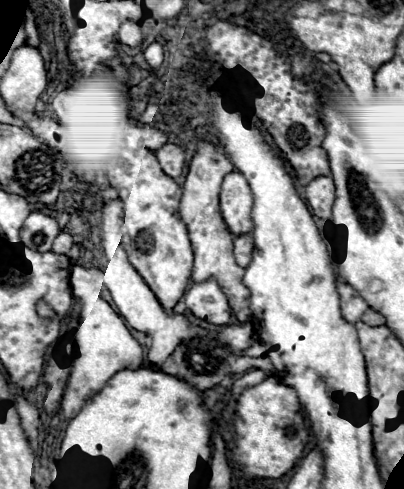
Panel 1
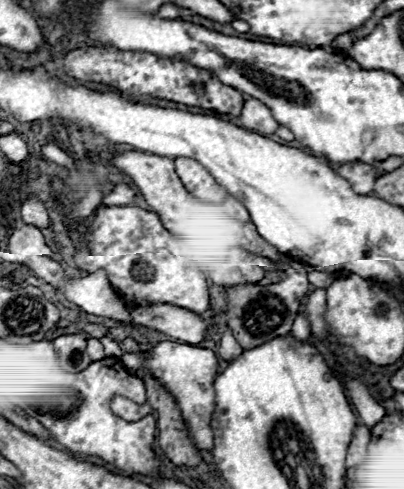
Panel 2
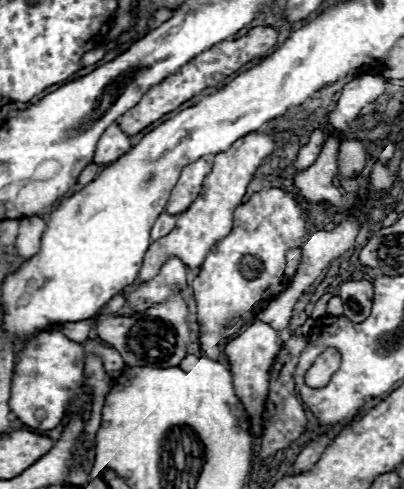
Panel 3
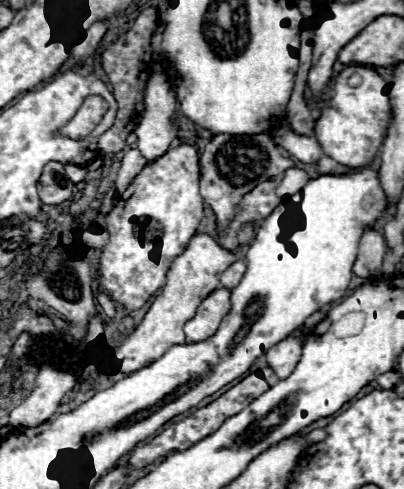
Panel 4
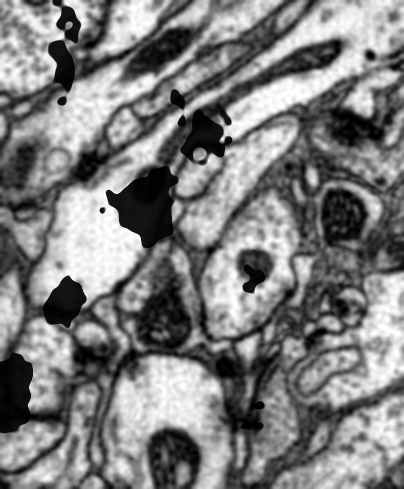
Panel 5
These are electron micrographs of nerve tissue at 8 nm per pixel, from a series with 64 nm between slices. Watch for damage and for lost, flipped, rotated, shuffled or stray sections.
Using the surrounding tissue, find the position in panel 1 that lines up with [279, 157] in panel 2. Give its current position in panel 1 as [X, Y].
[309, 238]

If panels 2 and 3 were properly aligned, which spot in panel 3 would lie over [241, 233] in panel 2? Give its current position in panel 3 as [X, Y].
[162, 252]

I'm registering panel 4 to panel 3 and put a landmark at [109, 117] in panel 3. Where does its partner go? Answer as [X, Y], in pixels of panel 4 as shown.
[290, 380]

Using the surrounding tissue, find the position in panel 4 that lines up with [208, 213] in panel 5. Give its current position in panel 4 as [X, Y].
[196, 276]

